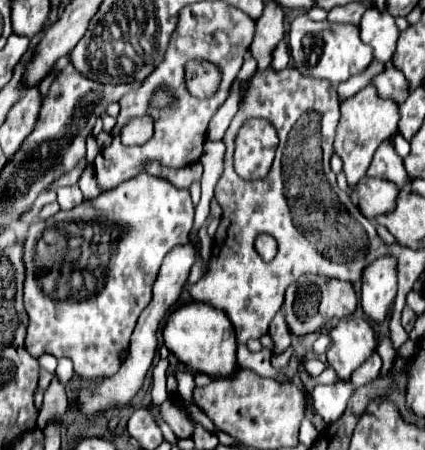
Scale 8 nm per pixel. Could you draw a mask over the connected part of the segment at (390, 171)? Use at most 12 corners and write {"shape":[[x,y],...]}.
{"shape":[[389,140],[379,146],[367,176],[409,182],[403,158]]}

